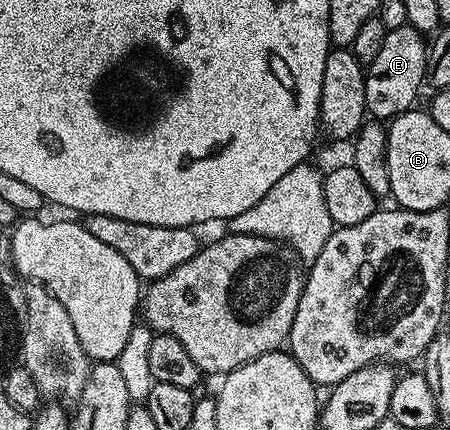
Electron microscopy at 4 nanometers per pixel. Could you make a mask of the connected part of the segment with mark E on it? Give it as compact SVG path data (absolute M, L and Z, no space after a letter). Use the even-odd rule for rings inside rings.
M409 24L387 31L376 58L366 68L366 110L371 117L386 122L401 112L411 111L415 107L414 99L422 88L422 80L428 76L428 44L423 33Z

